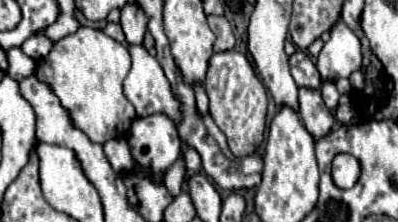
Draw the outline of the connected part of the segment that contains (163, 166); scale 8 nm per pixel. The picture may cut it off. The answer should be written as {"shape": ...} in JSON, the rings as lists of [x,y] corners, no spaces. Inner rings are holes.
{"shape":[[[156,113],[136,119],[130,131],[132,137],[128,145],[132,157],[144,169],[154,173],[154,181],[160,181],[160,173],[166,171],[182,151],[182,141],[178,139],[176,123],[168,115]]]}

